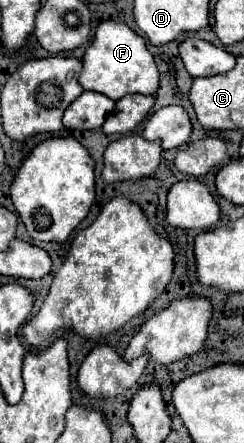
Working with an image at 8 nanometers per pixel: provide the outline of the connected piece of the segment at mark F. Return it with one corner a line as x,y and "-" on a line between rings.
100,21
94,33
92,43
88,45
82,57
82,71
78,83
86,91
102,93
114,101
122,99
128,93
154,95
158,89
158,69
156,63
146,49
146,41
134,33
128,25
118,21

